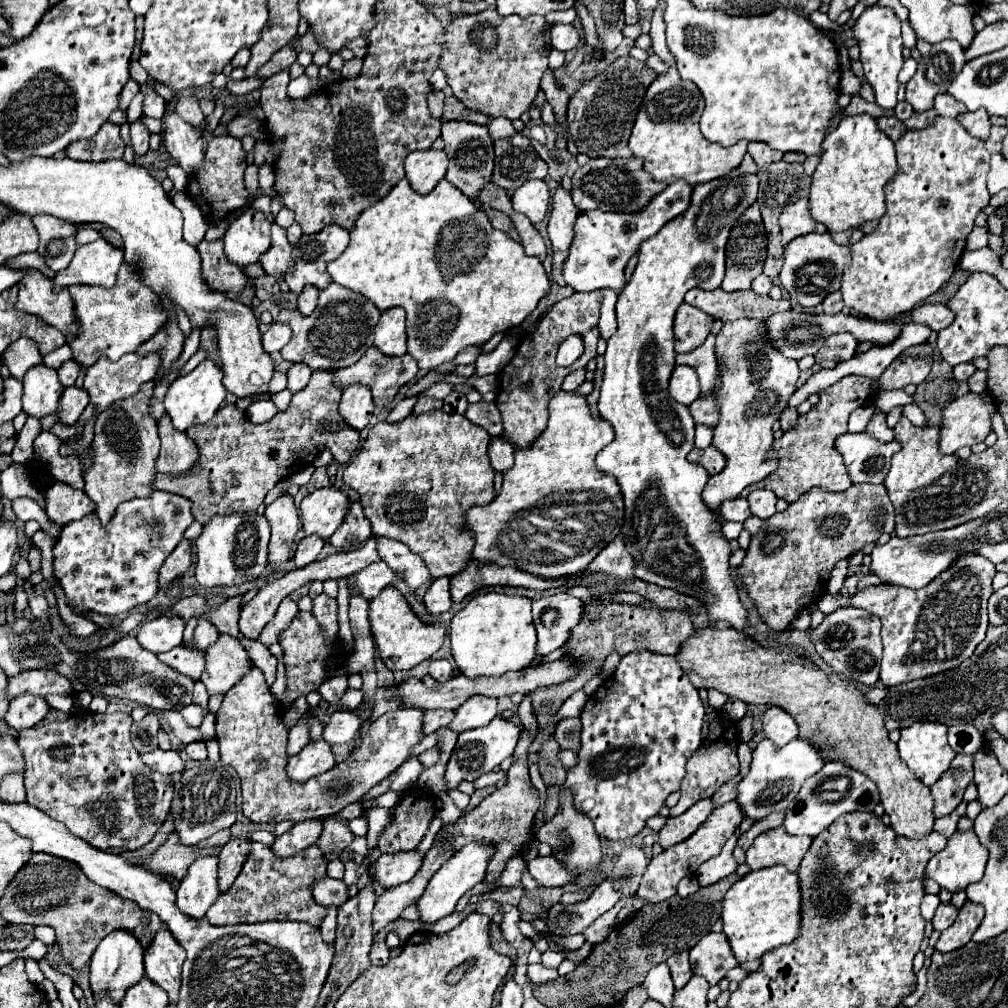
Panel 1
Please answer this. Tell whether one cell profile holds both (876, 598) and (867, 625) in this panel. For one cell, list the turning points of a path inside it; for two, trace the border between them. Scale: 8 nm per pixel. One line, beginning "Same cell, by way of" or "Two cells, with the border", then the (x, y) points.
Two cells, with the border (830, 614), (839, 608), (854, 606), (878, 616), (882, 624), (881, 638), (883, 651), (881, 663)

